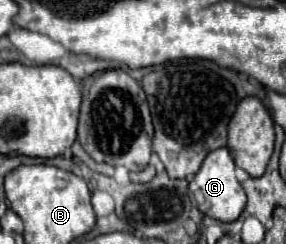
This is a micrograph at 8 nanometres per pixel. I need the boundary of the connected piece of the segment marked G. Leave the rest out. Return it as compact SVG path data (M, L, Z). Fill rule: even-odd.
M228 148L212 150L212 154L208 154L208 158L204 158L198 174L190 182L190 198L202 214L216 218L220 222L234 222L242 214L242 210L246 206L246 194L244 194L240 182L236 180L236 166L234 166L234 160L232 160Z

